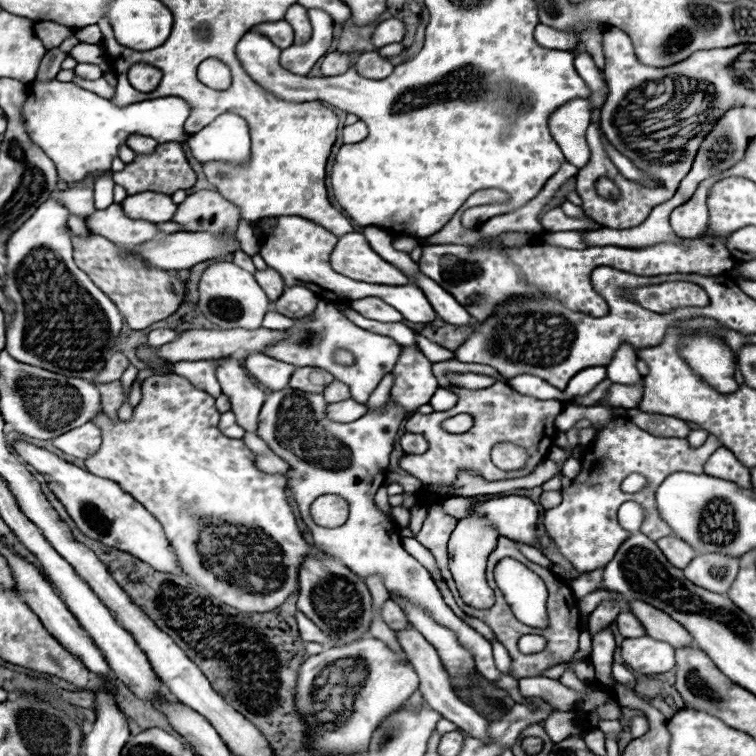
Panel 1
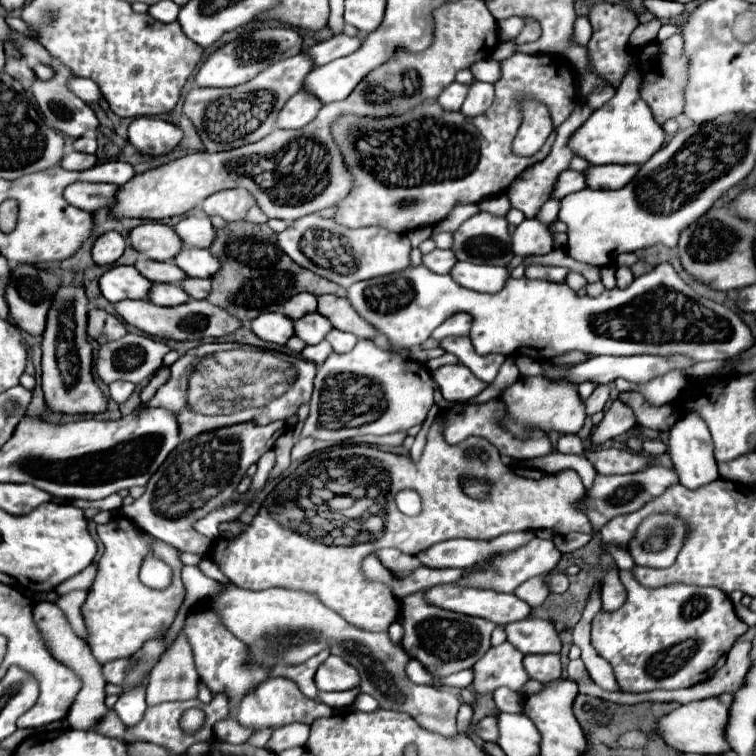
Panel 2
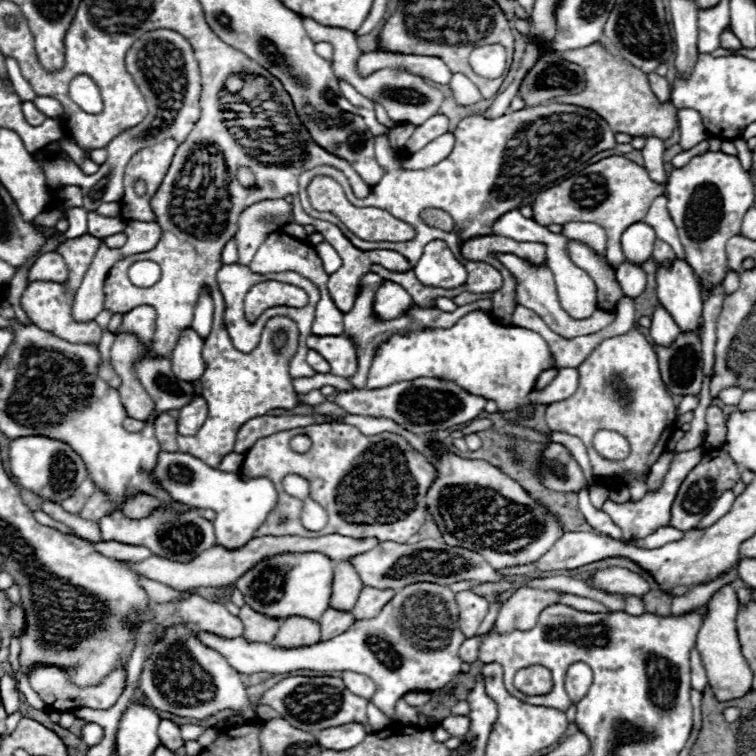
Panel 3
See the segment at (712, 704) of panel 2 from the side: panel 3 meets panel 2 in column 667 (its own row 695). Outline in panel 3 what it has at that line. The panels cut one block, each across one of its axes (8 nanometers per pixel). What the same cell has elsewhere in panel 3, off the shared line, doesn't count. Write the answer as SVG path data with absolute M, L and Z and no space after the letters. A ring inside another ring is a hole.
M726 584L708 600L706 618L696 638L696 650L702 656L702 662L708 674L708 684L712 686L712 692L720 702L740 698L752 688L752 670L740 652L740 642L736 632L736 610L738 610L736 592L730 584Z

